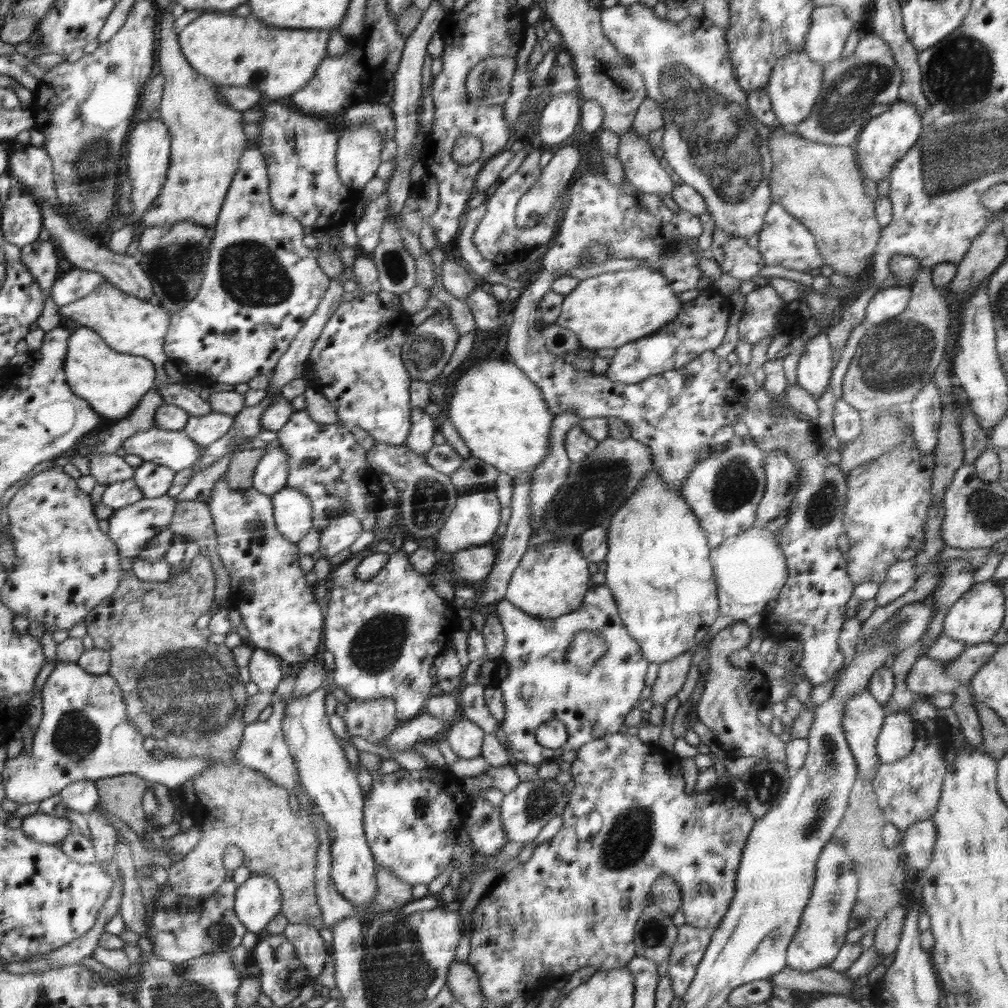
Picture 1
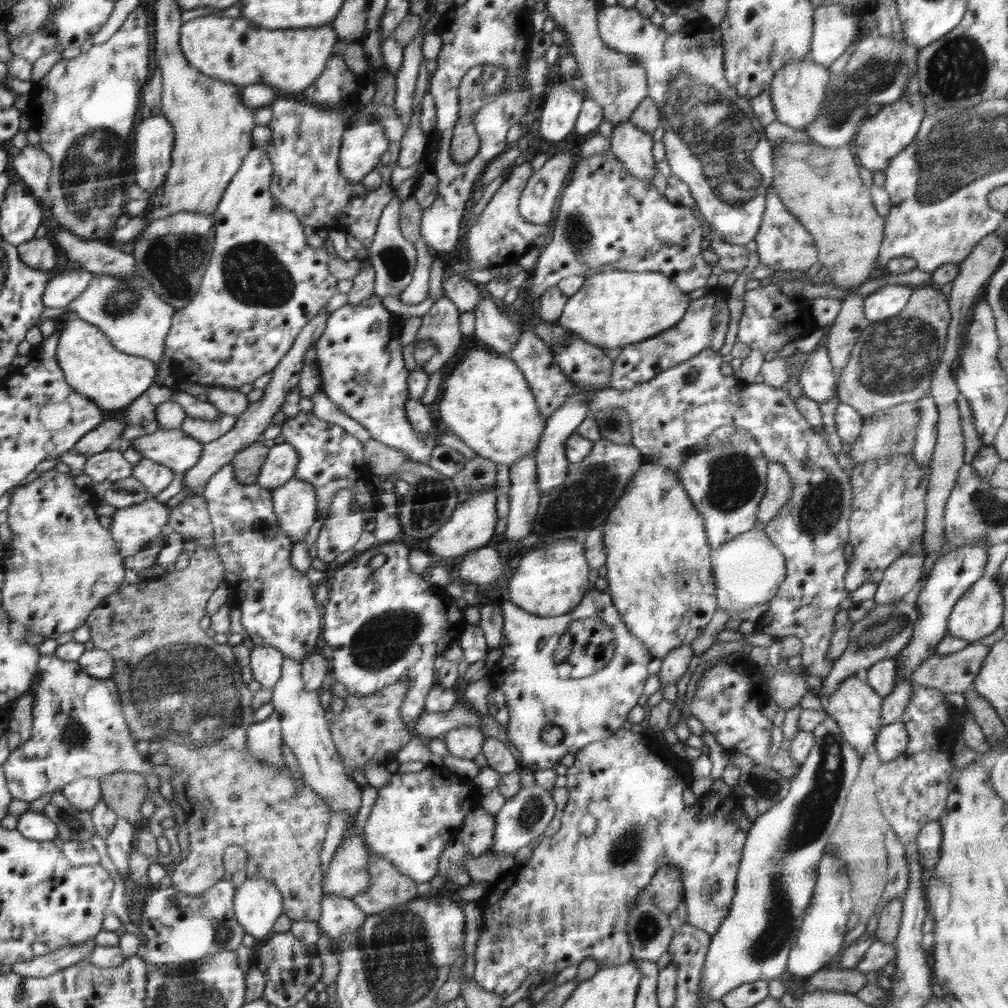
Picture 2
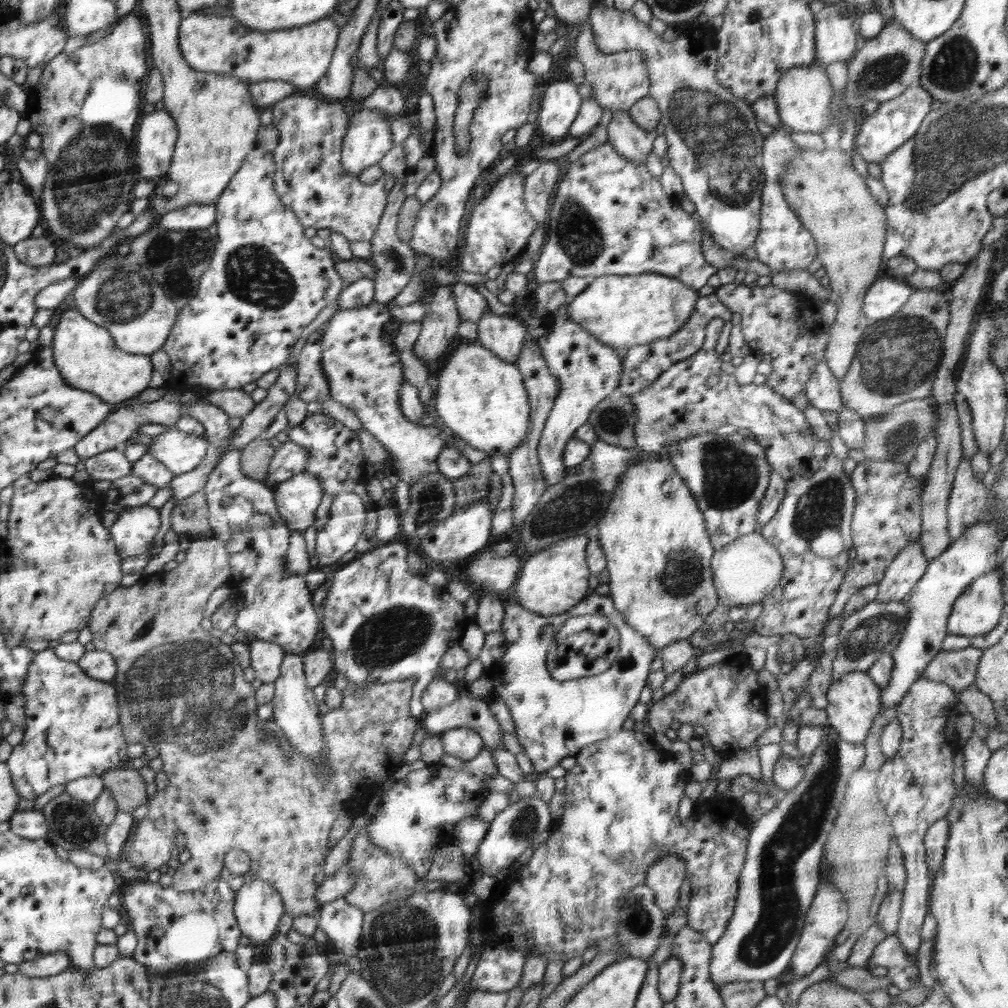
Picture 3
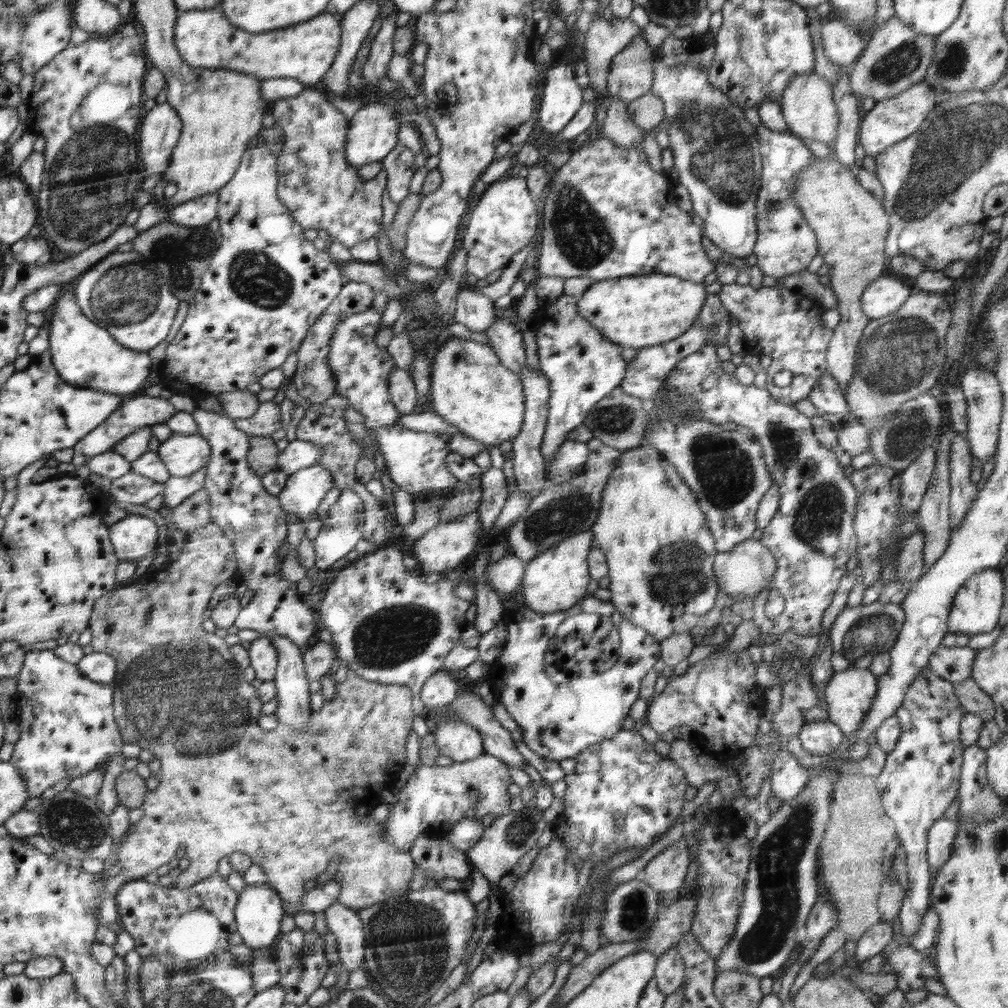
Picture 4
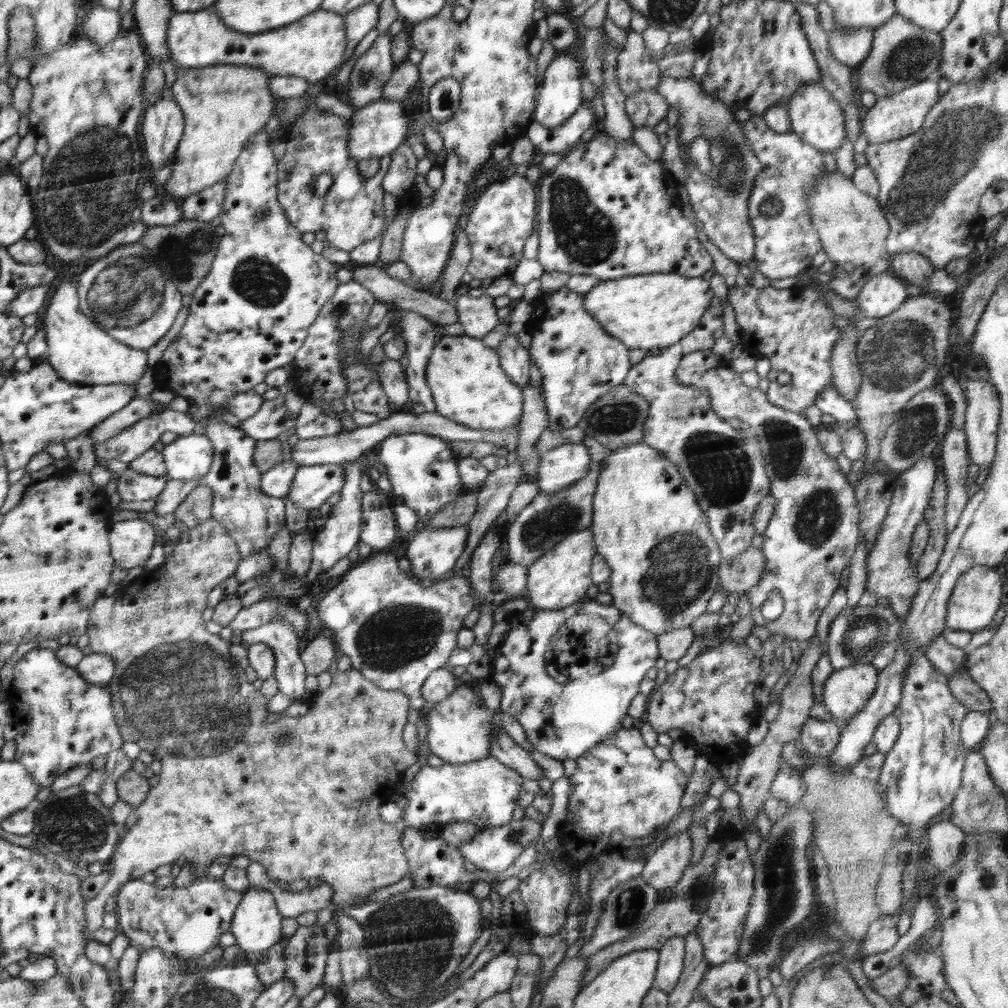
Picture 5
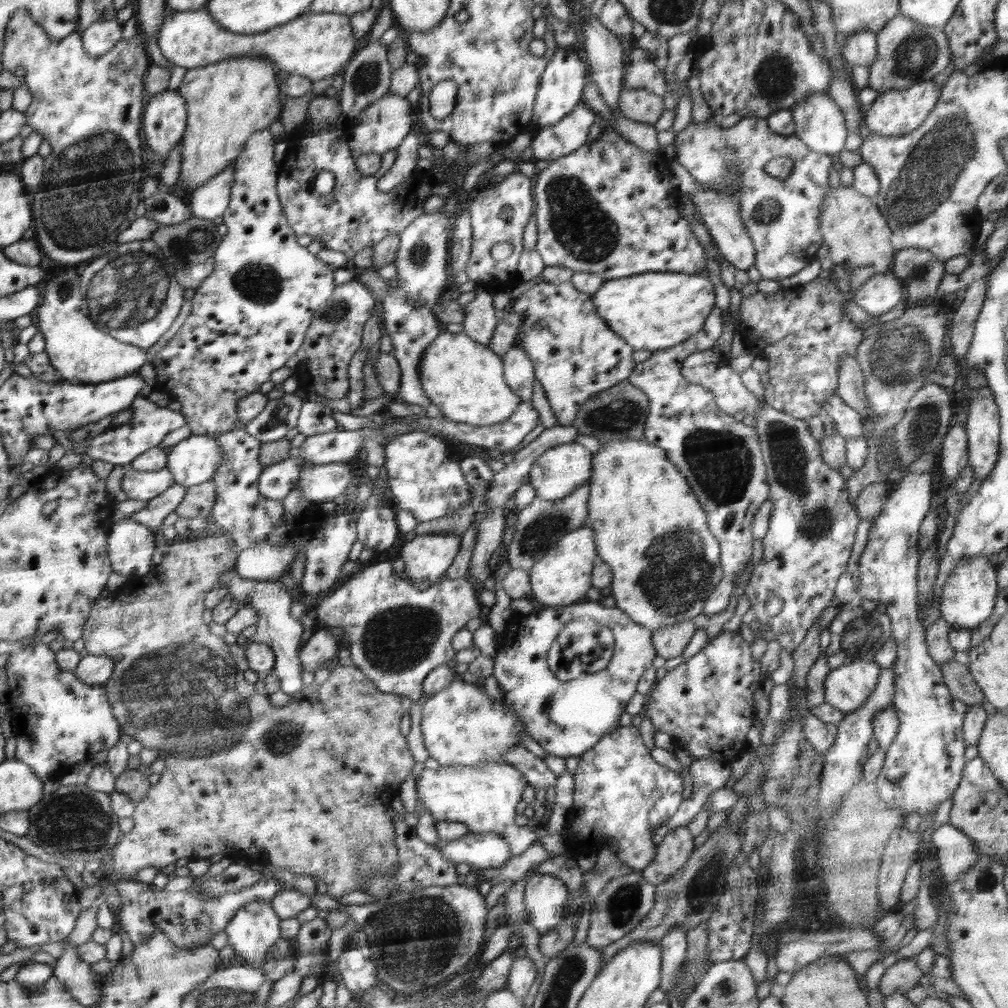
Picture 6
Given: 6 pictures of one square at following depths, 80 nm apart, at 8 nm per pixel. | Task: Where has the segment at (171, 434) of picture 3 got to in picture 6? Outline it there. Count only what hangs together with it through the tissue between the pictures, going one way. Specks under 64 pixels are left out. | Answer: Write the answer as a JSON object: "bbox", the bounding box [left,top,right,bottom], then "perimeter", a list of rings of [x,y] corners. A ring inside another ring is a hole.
{"bbox":[167,433,224,489],"perimeter":[[[192,433],[168,448],[167,466],[175,482],[189,489],[212,481],[223,457],[224,450],[215,438]]]}

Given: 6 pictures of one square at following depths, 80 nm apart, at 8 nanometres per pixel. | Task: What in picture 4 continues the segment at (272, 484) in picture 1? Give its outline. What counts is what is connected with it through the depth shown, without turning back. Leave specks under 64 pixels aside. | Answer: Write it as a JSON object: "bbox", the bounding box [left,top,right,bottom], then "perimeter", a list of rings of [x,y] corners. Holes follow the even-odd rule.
{"bbox":[276,439,325,476],"perimeter":[[[295,439],[288,443],[286,449],[279,453],[276,468],[282,469],[288,476],[301,468],[316,465],[325,450],[315,442]]]}

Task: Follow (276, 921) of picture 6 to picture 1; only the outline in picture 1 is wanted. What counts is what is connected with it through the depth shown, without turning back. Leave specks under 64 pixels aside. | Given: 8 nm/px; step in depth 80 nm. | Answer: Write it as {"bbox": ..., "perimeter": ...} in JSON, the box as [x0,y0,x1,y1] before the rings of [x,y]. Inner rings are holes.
{"bbox":[234,874,283,934],"perimeter":[[[252,874],[235,894],[234,910],[248,931],[259,934],[282,912],[283,893],[275,878]]]}

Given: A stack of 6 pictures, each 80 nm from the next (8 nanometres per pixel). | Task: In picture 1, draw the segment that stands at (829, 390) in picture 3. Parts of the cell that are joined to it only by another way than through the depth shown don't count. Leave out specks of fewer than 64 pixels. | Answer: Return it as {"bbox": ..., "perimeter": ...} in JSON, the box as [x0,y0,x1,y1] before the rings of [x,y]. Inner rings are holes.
{"bbox":[796,333,833,398],"perimeter":[[[818,333],[810,338],[805,349],[798,363],[796,380],[798,386],[818,398],[828,387],[833,370],[833,350],[828,335]]]}

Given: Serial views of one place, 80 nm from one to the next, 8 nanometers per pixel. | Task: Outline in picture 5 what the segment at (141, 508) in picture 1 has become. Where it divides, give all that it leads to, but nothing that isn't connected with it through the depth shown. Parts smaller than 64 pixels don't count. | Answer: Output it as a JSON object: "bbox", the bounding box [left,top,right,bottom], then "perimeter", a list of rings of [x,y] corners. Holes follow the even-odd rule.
{"bbox":[109,518,156,571],"perimeter":[[[140,518],[113,523],[109,538],[114,566],[127,571],[136,566],[145,566],[156,542],[154,528]]]}

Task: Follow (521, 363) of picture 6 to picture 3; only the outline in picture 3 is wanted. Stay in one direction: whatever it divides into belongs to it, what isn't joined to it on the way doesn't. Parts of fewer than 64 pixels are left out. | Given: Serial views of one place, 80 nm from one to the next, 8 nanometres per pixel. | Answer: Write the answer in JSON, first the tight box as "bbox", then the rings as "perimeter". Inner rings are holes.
{"bbox":[477,310,526,364],"perimeter":[[[487,310],[477,323],[478,343],[498,358],[515,364],[526,339],[526,326]]]}

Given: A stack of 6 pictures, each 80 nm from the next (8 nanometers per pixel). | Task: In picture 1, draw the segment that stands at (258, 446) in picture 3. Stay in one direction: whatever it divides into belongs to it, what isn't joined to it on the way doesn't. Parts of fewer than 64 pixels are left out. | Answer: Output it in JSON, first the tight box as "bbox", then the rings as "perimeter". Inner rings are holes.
{"bbox":[225,448,265,490],"perimeter":[[[253,448],[232,455],[225,475],[232,489],[246,490],[253,486],[253,476],[265,450]]]}

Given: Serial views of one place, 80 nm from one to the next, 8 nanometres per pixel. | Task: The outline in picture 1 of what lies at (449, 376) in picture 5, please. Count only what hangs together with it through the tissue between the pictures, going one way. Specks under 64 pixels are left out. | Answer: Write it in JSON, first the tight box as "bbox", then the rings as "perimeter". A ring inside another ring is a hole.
{"bbox":[447,358,554,480],"perimeter":[[[481,358],[466,367],[456,378],[447,402],[447,419],[458,431],[463,443],[469,448],[472,457],[495,466],[513,480],[520,473],[530,473],[547,457],[550,450],[549,434],[554,414],[548,410],[543,394],[536,384],[513,362],[502,359]]]}

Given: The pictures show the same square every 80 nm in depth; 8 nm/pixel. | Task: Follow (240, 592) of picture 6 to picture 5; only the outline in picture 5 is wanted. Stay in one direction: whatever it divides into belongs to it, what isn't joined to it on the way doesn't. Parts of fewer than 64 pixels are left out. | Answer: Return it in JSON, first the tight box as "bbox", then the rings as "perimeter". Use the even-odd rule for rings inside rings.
{"bbox":[242,618,307,710],"perimeter":[[[272,618],[272,622],[260,628],[248,630],[242,633],[242,645],[250,647],[252,642],[264,642],[268,647],[275,652],[275,672],[274,677],[277,680],[278,691],[292,699],[291,710],[298,710],[304,703],[302,695],[306,691],[305,678],[307,677],[307,669],[302,660],[302,654],[299,650],[299,636],[295,633],[294,628],[286,622],[282,622],[280,618]]]}

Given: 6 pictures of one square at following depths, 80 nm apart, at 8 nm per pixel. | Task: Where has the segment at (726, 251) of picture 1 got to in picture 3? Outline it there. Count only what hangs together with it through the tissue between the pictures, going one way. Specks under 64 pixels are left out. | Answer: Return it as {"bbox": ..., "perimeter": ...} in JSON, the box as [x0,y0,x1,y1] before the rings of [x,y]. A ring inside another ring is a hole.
{"bbox":[534,144,717,290],"perimeter":[[[602,144],[590,152],[586,152],[583,156],[580,156],[576,162],[568,163],[565,167],[564,175],[558,182],[557,189],[554,198],[548,210],[548,225],[547,236],[544,246],[541,247],[541,251],[537,253],[534,261],[534,278],[536,278],[537,284],[543,284],[543,282],[558,282],[563,281],[568,277],[593,277],[593,279],[606,274],[616,275],[638,275],[642,273],[658,273],[663,274],[677,281],[683,282],[686,286],[689,286],[692,290],[700,290],[708,278],[712,274],[716,273],[717,268],[708,263],[704,259],[704,255],[701,250],[701,228],[697,220],[692,218],[692,214],[687,213],[680,206],[676,206],[672,203],[671,199],[665,194],[659,180],[652,177],[644,162],[630,162],[628,158],[620,156],[621,154],[614,150],[609,144]]]}

